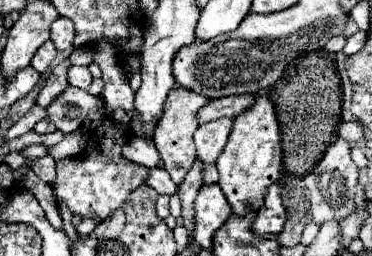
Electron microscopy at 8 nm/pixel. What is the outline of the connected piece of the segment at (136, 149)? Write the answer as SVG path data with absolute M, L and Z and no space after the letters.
M136 135L134 139L130 139L124 151L126 151L126 157L130 157L130 161L146 167L156 167L160 161L160 155L156 153L156 145L150 139L140 139Z

